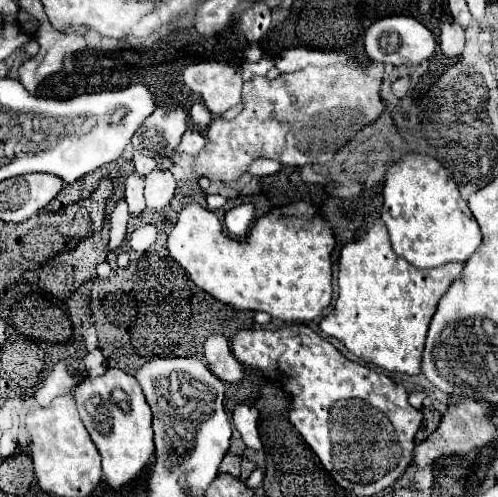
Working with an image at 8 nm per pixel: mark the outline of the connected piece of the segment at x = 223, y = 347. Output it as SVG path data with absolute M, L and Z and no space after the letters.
M211 336L205 341L203 349L209 370L215 372L217 378L229 382L239 382L243 378L243 364L233 356L225 336Z

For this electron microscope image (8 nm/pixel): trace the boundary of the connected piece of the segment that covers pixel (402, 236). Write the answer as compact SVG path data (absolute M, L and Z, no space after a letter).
M411 152L403 160L399 160L395 166L391 166L385 176L383 200L385 202L383 202L381 218L389 230L393 250L415 268L437 268L447 262L467 262L469 256L481 244L479 226L471 210L467 208L467 202L461 198L455 180L447 174L441 162L433 160L431 156Z

